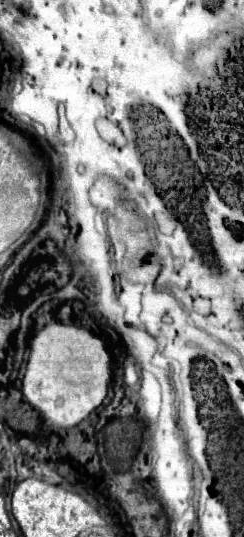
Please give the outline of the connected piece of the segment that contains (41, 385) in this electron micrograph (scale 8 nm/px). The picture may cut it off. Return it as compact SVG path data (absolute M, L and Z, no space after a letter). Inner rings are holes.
M52 322L44 326L30 342L22 394L46 424L56 428L72 428L88 418L106 400L110 380L110 354L104 342L90 330Z

